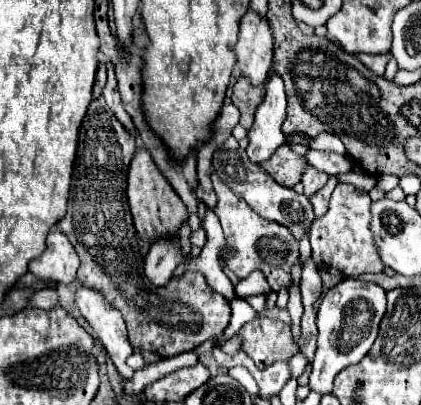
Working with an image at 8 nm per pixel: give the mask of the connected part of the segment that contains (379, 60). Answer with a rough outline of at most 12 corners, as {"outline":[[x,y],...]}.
{"outline":[[387,54],[357,56],[361,64],[365,64],[377,76],[385,74]]}

